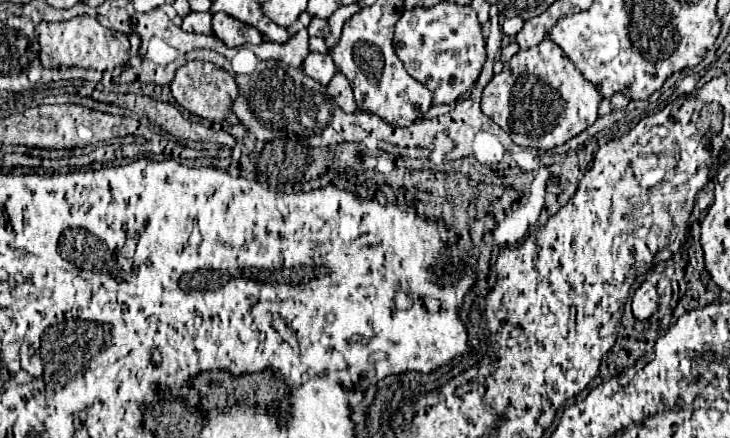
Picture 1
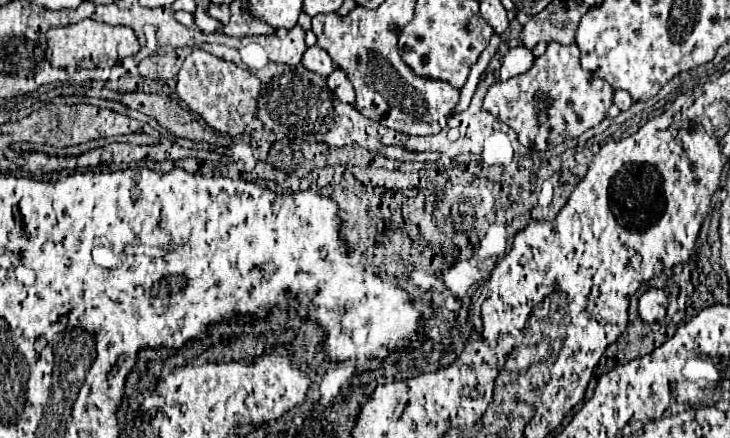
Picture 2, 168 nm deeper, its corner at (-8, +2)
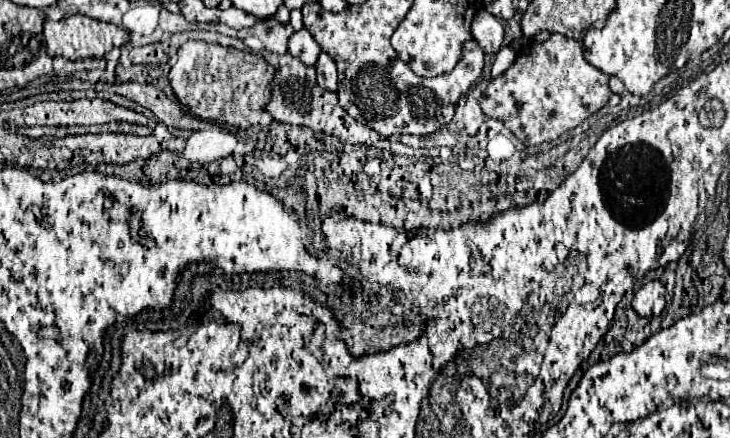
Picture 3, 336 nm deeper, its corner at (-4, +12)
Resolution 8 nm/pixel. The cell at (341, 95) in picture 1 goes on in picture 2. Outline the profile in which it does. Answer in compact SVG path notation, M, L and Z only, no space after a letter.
M335 70L329 78L327 78L327 84L329 88L335 92L335 96L341 100L341 102L347 102L347 104L355 104L355 90L353 90L353 84L349 82L347 74L343 70Z

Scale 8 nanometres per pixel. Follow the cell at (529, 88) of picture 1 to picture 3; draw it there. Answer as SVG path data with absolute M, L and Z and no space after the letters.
M551 34L551 38L541 44L527 42L525 46L521 46L521 54L517 52L513 66L495 80L491 80L489 86L485 88L481 96L481 110L487 118L503 122L525 146L539 146L543 142L557 140L567 130L573 130L575 126L585 122L591 114L603 108L609 102L609 98L611 98L609 76L603 74L599 68L591 66L583 58L581 42L567 38L563 34Z

